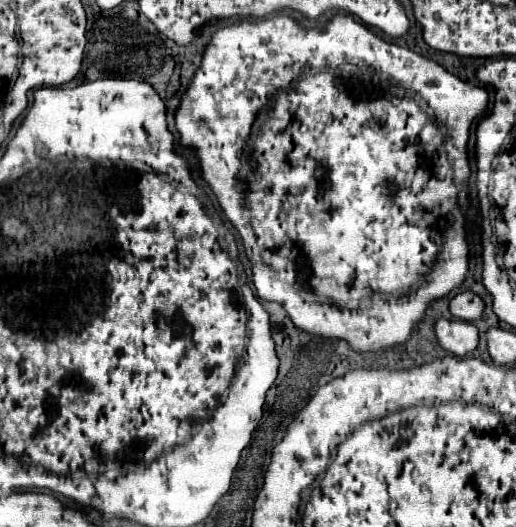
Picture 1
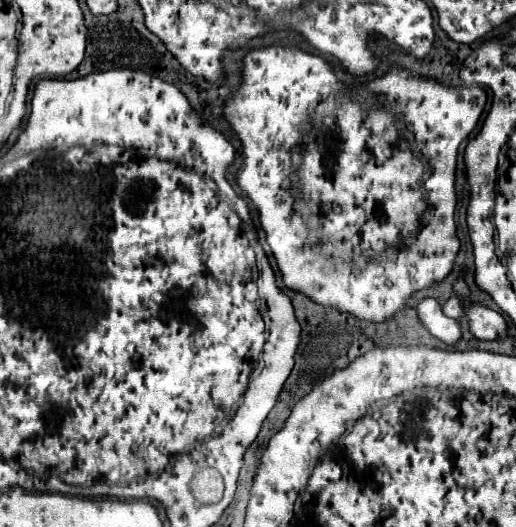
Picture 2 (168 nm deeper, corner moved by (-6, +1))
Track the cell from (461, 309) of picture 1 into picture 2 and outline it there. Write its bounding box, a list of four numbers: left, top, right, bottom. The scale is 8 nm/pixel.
[442,295,464,319]

